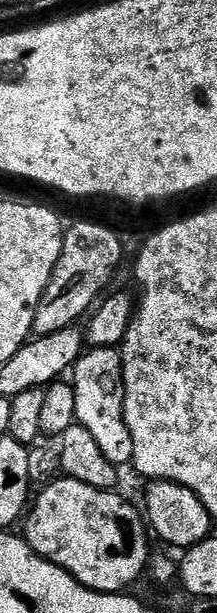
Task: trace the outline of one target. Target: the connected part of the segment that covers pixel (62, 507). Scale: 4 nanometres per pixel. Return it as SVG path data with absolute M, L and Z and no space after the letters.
M63 476L57 478L57 482L50 483L37 498L35 495L23 523L23 537L32 551L60 566L68 574L74 575L88 590L96 590L99 594L119 594L127 591L127 586L134 585L139 580L140 573L143 570L145 573L150 566L150 530L141 511L137 507L136 511L120 492L90 488L90 484L82 484L82 480Z

